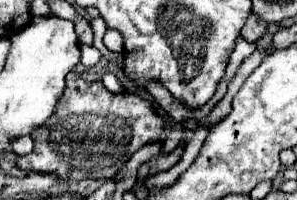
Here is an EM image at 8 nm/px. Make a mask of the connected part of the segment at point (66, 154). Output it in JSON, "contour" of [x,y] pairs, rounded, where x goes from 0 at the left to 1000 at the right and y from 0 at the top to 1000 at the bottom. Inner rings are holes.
{"contour":[[[269,375],[222,385],[222,455],[175,585],[114,665],[114,755],[61,785],[54,815],[81,855],[195,865],[236,905],[370,895],[431,795],[498,715],[552,695],[559,595],[532,575],[512,505],[458,465],[377,465],[343,405],[283,405]]]}

